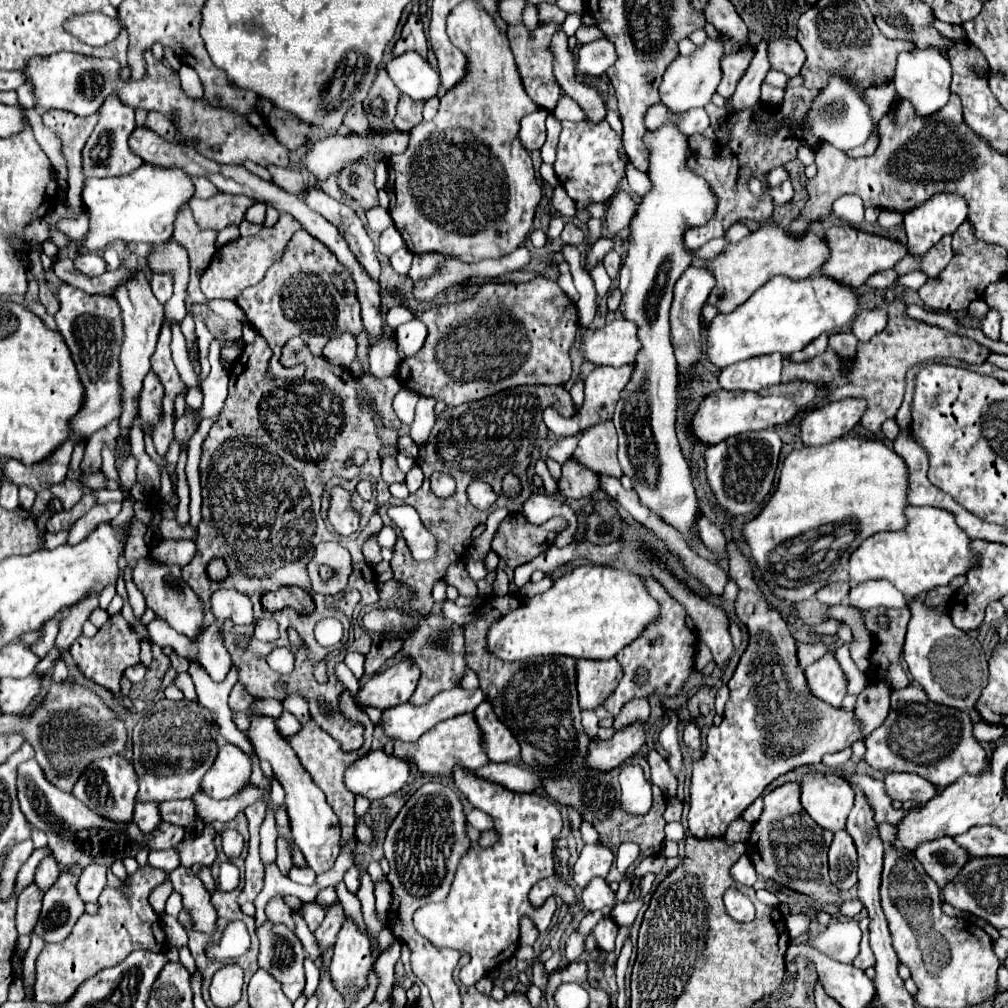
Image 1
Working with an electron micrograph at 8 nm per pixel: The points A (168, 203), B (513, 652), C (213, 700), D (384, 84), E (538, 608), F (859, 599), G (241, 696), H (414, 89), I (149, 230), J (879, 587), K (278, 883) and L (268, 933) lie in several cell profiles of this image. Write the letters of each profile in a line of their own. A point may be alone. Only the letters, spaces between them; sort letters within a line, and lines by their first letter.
A I
B E
C
D
F J
G
H
K
L

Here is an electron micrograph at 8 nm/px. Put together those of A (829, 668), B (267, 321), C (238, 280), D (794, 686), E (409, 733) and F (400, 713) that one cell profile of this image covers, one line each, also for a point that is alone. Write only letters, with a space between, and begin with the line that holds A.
A
B
C
D
E F

